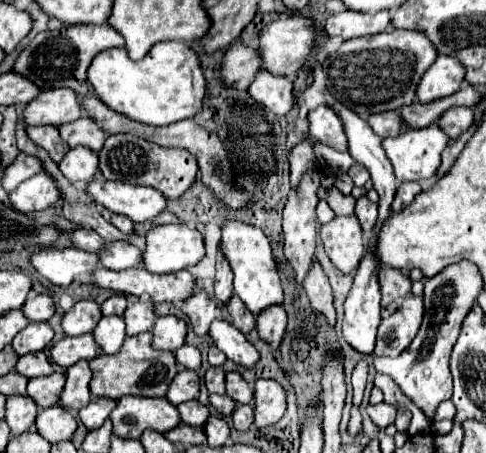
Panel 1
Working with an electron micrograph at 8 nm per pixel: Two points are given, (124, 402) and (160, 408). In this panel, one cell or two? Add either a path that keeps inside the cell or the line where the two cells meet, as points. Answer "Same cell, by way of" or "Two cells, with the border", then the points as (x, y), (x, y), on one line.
Same cell, by way of (142, 406)

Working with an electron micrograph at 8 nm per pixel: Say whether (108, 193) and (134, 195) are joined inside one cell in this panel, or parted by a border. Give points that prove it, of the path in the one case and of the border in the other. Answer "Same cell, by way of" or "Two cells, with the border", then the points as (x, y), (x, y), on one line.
Same cell, by way of (121, 194)

